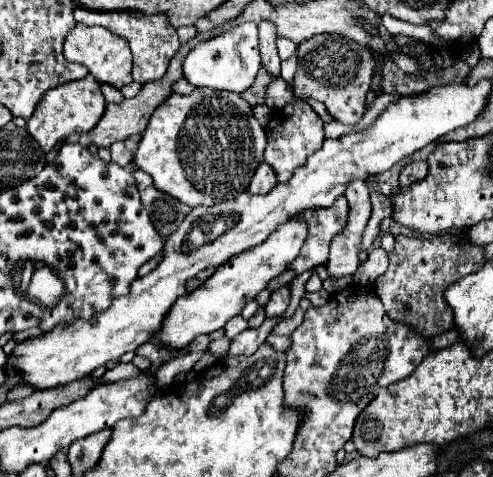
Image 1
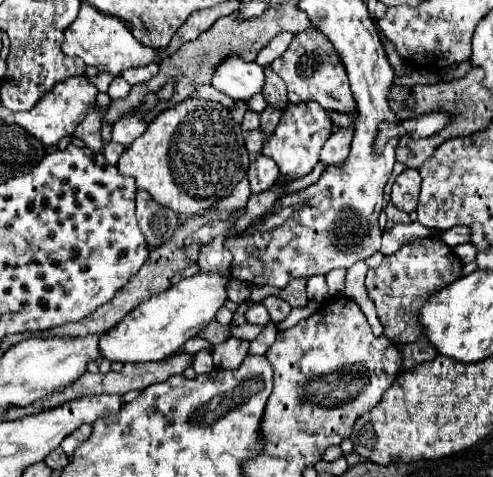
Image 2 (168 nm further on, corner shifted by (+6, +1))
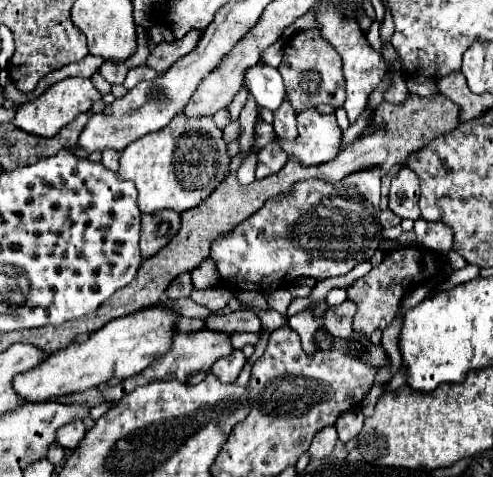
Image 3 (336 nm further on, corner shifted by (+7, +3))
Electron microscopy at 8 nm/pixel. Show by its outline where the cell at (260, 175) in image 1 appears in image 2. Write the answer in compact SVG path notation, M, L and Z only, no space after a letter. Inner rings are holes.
M259 155L249 171L247 171L247 177L249 177L249 183L251 183L251 191L253 193L263 193L267 191L277 179L279 179L279 167L275 165L273 159L265 157L265 155Z

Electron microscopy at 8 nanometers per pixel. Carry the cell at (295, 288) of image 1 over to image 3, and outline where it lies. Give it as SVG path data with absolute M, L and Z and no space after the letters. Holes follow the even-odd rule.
M236 349L236 353L232 353L232 355L228 355L228 357L222 357L222 359L218 359L218 361L212 365L210 373L212 373L212 375L216 375L222 383L234 383L234 381L236 381L236 377L240 375L240 371L242 371L244 363L246 363L244 353L242 353L240 349Z

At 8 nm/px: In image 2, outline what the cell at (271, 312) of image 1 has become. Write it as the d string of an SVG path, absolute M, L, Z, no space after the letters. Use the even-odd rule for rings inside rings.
M255 303L255 305L247 311L245 317L247 317L249 323L257 323L257 325L265 325L265 323L269 323L269 319L271 319L271 315L269 315L269 311L265 309L263 303Z

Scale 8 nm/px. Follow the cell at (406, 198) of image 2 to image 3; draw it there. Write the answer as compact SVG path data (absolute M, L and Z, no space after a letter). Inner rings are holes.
M402 167L390 185L390 209L402 219L420 219L420 185L412 169Z

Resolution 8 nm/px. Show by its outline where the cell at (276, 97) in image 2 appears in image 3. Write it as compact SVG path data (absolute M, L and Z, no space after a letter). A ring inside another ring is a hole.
M288 99L284 101L284 105L274 111L274 131L280 139L284 141L290 141L290 139L296 139L296 113L292 109L292 105L288 105Z

